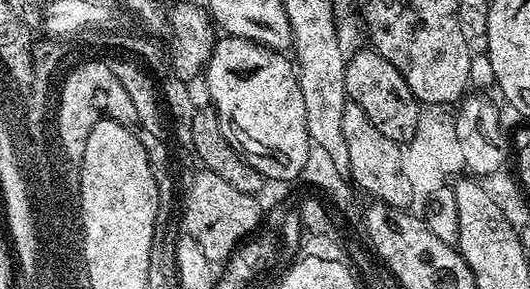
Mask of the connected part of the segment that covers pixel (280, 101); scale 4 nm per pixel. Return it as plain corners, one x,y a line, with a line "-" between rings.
220,35
205,69
207,92
211,95
210,107
219,115
223,136
237,151
246,156
253,166
268,181
282,182
302,177
307,155
313,151
310,134
306,130
305,105
301,96
299,74
296,65
282,52
255,44
252,40
236,36

